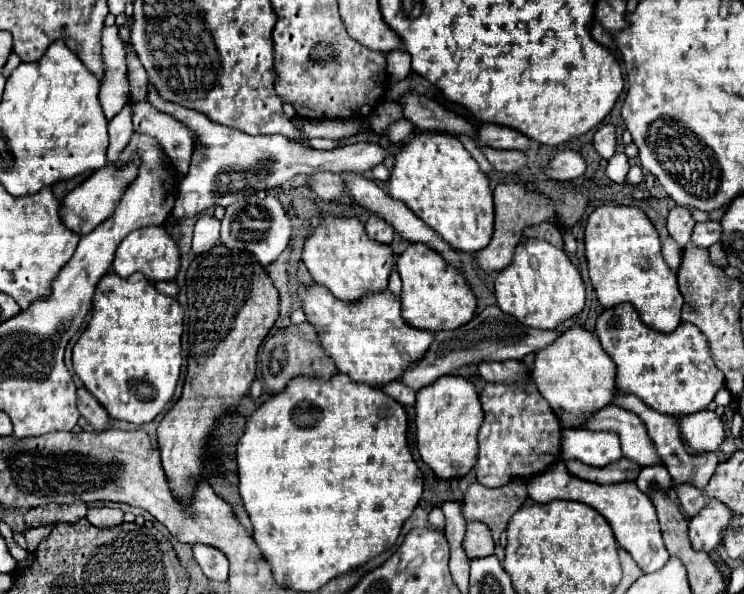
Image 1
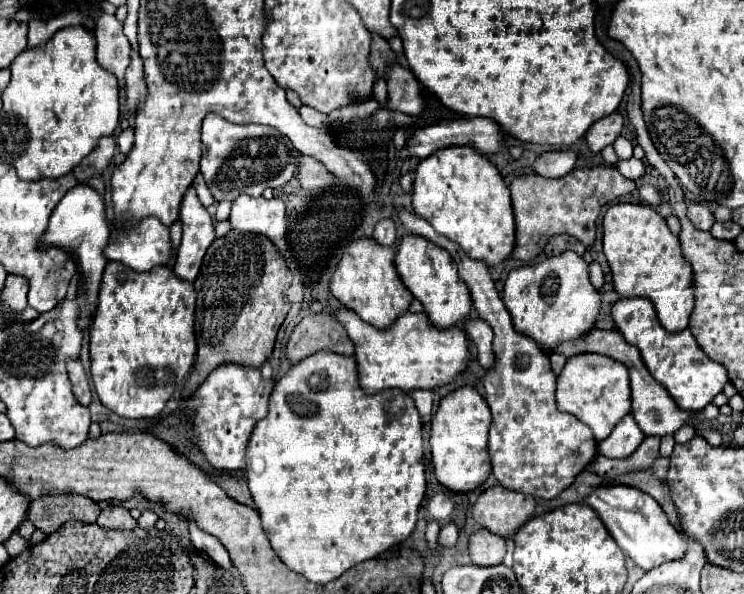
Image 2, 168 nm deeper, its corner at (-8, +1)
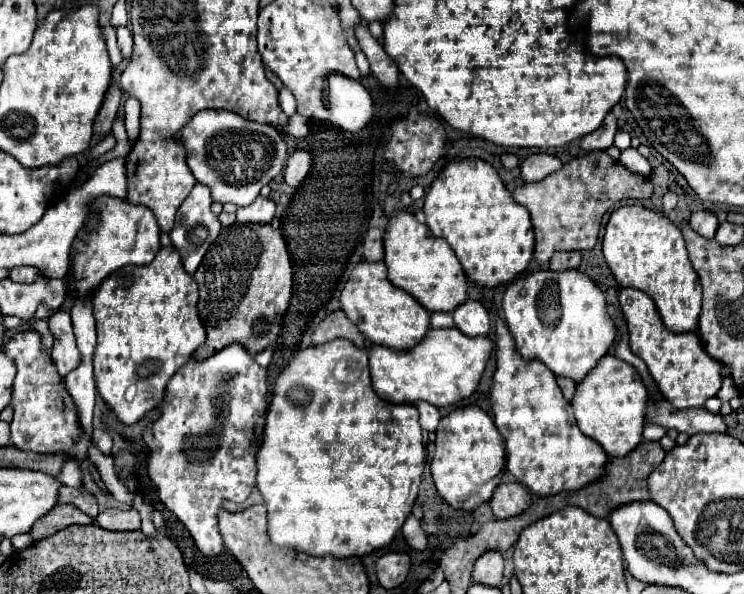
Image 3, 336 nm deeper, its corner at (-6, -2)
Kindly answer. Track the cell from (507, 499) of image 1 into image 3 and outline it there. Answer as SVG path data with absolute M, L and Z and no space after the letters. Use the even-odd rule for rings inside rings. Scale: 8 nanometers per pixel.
M501 483L489 501L495 519L509 519L529 509L531 493L519 483Z

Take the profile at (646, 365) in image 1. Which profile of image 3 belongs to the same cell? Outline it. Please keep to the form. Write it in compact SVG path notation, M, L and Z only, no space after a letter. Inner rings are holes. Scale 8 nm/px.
M621 289L619 305L627 321L631 351L645 361L659 391L667 395L675 409L701 407L709 397L717 395L723 381L721 363L705 353L697 333L667 331L667 327L663 327L653 299L639 289Z

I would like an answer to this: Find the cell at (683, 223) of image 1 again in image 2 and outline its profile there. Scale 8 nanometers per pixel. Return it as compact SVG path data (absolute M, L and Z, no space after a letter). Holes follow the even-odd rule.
M689 204L689 220L699 228L699 230L709 230L715 222L713 212L705 204Z

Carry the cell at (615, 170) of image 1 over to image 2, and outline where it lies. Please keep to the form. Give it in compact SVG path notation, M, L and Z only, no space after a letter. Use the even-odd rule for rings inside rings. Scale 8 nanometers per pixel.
M619 136L619 138L613 142L613 146L615 146L615 152L617 152L619 158L631 158L631 156L633 156L633 144L631 144L627 138Z

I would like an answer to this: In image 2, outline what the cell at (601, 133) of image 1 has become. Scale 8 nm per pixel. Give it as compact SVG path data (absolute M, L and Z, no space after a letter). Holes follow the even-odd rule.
M613 112L607 118L595 122L585 134L589 150L601 152L605 146L613 144L615 138L621 134L621 128L623 128L623 116L619 112Z

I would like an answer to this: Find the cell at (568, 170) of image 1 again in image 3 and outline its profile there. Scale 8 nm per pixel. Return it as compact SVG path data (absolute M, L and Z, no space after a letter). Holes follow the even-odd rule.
M535 153L535 155L529 155L523 163L521 163L521 175L527 183L535 183L535 181L541 181L545 179L547 175L559 171L563 167L563 163L555 157L555 155L549 155L549 153Z

